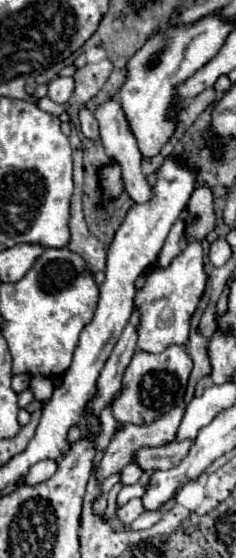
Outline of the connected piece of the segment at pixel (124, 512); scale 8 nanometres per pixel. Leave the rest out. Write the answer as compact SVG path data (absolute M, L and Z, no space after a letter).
M131 499L127 505L123 505L123 507L117 509L117 517L121 519L123 525L129 525L129 523L135 521L143 511L145 511L145 509L143 509L143 505L141 505L141 499Z

